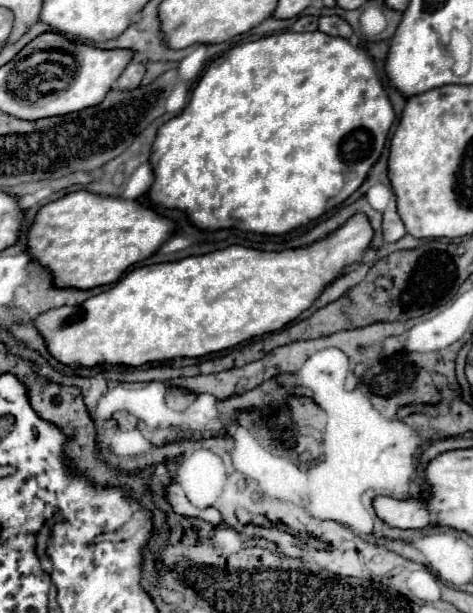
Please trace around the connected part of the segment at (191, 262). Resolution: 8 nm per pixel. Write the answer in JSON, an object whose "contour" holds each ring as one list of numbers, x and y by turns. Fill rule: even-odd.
{"contour":[[354,215,348,219,346,225,342,225,338,231,334,231,332,235,312,243,310,247,302,247,302,249,288,249,288,251,282,251,282,253,264,253,264,251,256,251,256,249,246,249,246,247,240,247,240,245,232,245,228,249,222,249,222,251,214,251,210,255,202,255,202,257,186,257,182,261,174,261,174,263,158,263,158,265,144,265,144,267,138,267,134,271,130,271,126,277,122,277,112,289,108,291,102,291,100,295,94,295,90,299,84,301,84,317,76,315,76,309,74,307,58,307,58,309,50,309,42,315,38,315,34,319,34,327,36,331,40,331,44,343,46,343,46,349,48,353,62,365,68,365,72,369,78,369,78,367,86,367,86,369,92,369,96,365,126,365,126,367,140,367,144,363,156,363,156,361,170,361,170,359,178,359,178,357,204,357,208,353,218,353,222,349,228,349,228,347,234,347,246,339,252,339,252,337,260,337,264,333,274,333,274,331,280,331,282,327,286,327,290,321,294,321,302,311,306,311,314,299,320,295,320,291,324,291,324,287,328,283,332,283,338,273,350,265,350,263,356,263,368,249,368,243,372,239,372,227,366,219,366,215]]}

